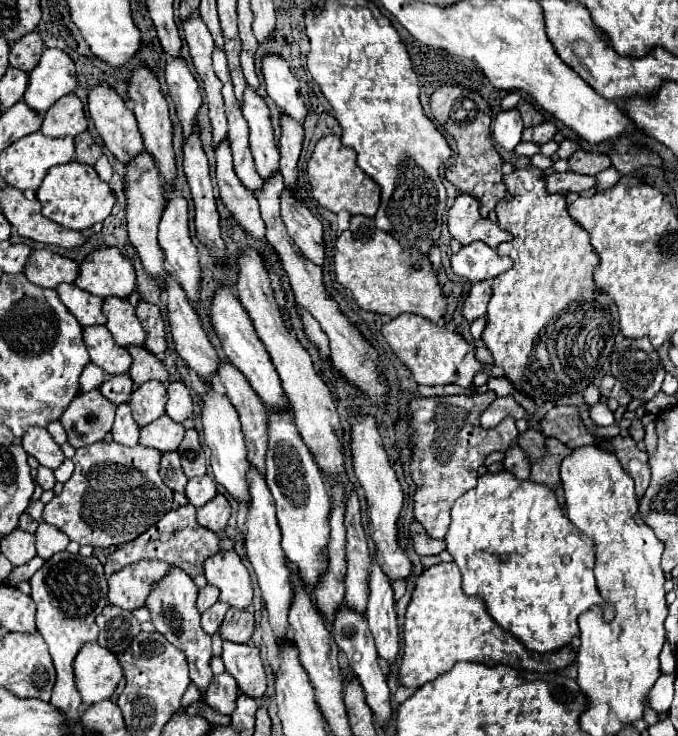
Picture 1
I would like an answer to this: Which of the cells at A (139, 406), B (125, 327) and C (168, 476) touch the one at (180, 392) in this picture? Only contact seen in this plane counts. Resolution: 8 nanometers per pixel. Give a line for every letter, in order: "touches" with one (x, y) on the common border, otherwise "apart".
A: touches (167, 398)
B: apart
C: apart

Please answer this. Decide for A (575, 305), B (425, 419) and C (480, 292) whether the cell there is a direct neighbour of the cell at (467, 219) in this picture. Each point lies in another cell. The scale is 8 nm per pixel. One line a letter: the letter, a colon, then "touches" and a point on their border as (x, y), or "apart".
A: touches (505, 230)
B: apart
C: apart

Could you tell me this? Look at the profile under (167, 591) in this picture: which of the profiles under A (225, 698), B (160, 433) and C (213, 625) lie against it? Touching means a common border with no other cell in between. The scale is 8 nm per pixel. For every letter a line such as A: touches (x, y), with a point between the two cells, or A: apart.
A: touches (207, 688)
B: apart
C: touches (202, 627)

